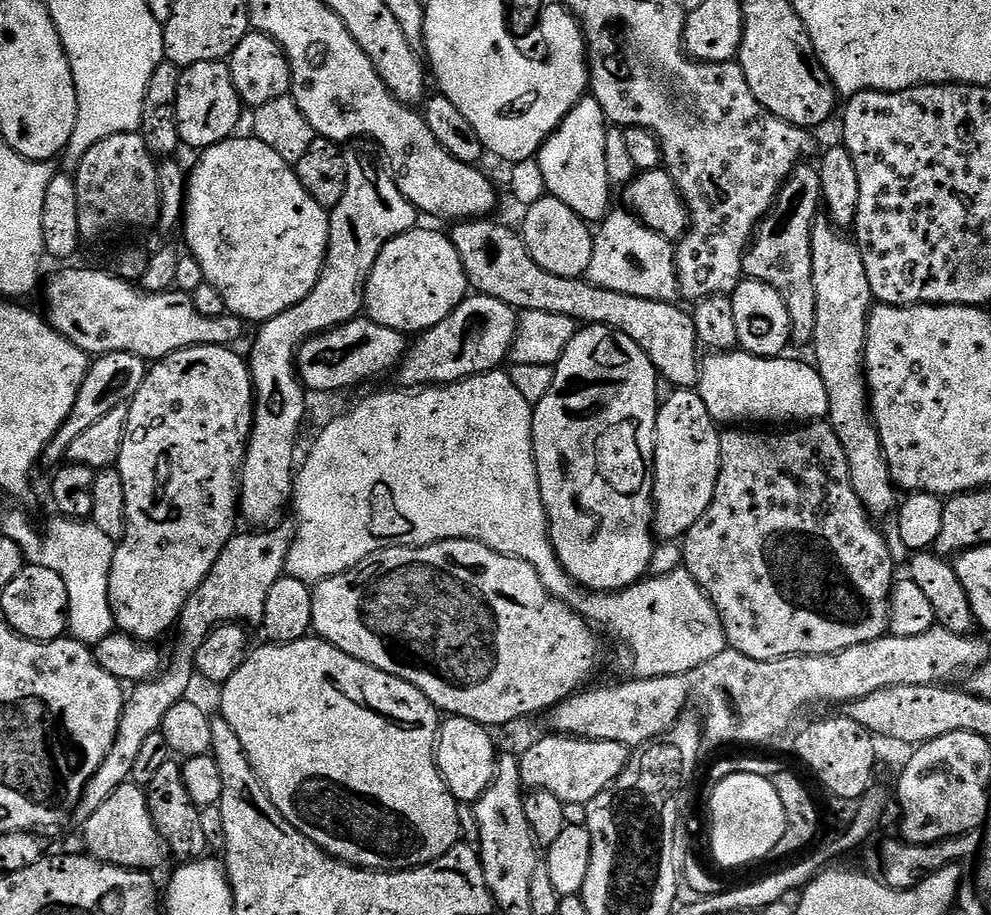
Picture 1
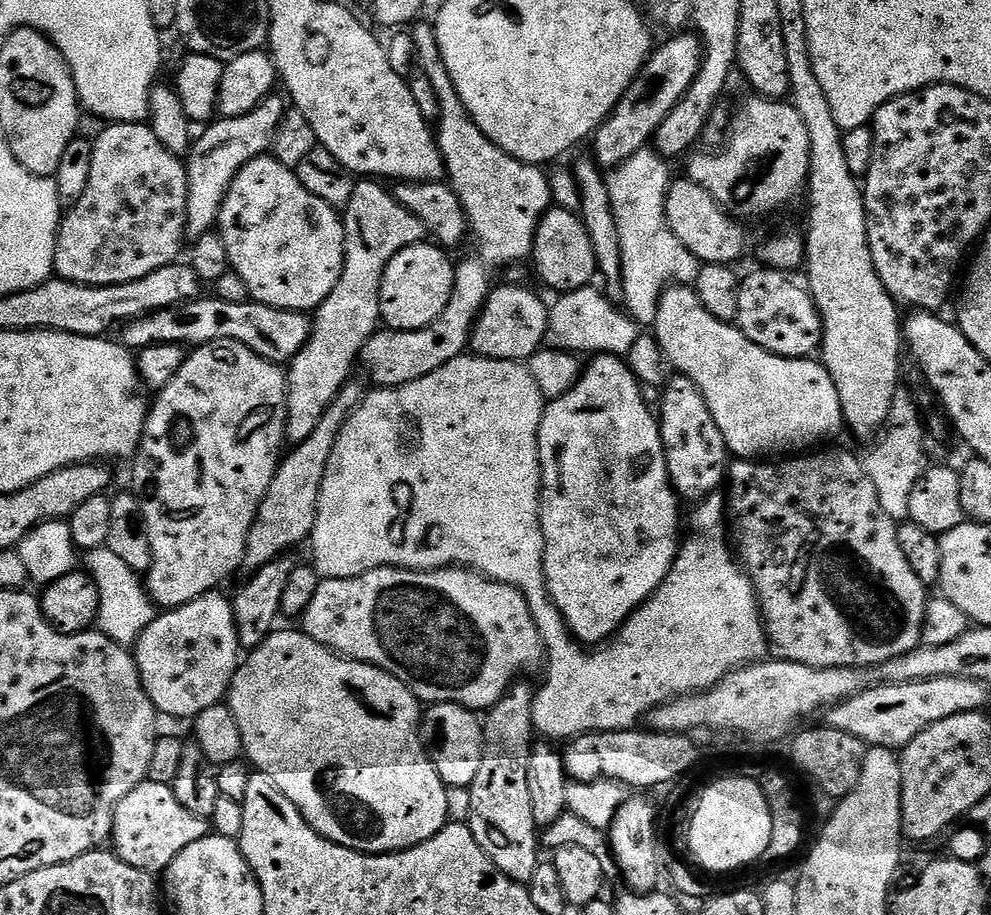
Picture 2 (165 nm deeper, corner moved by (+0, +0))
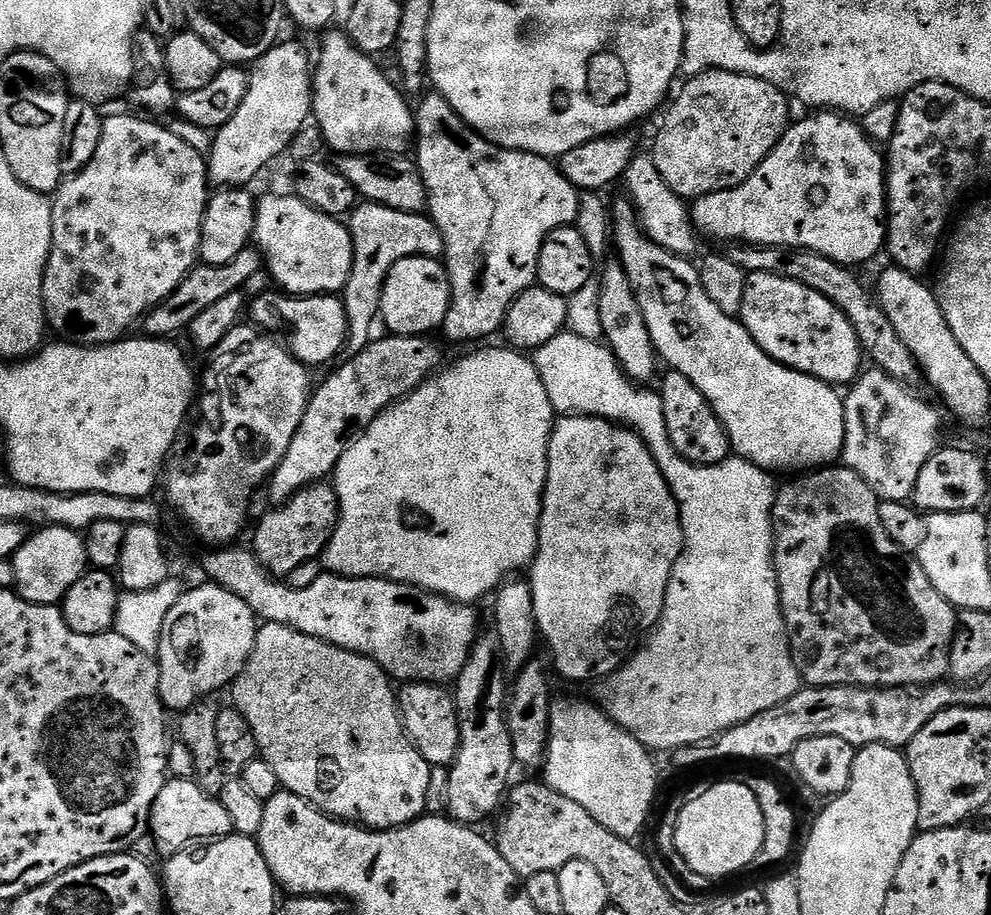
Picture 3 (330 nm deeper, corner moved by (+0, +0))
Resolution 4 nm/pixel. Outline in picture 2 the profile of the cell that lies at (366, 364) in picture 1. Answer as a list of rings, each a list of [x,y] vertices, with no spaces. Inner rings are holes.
[[[413,23],[410,31],[412,31],[412,44],[416,47],[416,60],[420,63],[419,71],[430,82],[430,86],[434,86],[434,94],[438,94],[440,117],[434,121],[436,145],[440,147],[444,159],[447,183],[455,190],[456,196],[462,202],[468,227],[474,240],[476,236],[477,244],[473,246],[472,257],[469,260],[464,260],[461,264],[459,261],[455,265],[456,277],[450,302],[446,302],[446,310],[442,310],[442,314],[434,318],[430,327],[419,328],[417,332],[377,330],[362,346],[358,364],[361,369],[364,367],[365,374],[373,380],[376,388],[397,388],[406,382],[426,378],[426,374],[434,374],[434,370],[446,366],[446,362],[469,351],[472,330],[476,327],[480,311],[484,309],[486,298],[494,287],[492,279],[496,276],[496,268],[504,270],[509,266],[519,265],[521,263],[519,260],[527,261],[531,257],[538,222],[553,203],[552,188],[548,185],[547,178],[540,173],[543,171],[535,164],[524,164],[520,160],[515,160],[510,154],[506,154],[494,141],[486,138],[486,134],[482,134],[482,130],[472,121],[450,78],[450,70],[446,70],[446,62],[438,46],[435,27],[431,23],[424,23]]]

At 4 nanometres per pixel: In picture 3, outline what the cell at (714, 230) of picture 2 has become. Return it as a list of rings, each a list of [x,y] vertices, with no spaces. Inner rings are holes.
[[[820,110],[815,114],[808,114],[805,120],[793,123],[784,132],[784,137],[770,150],[770,154],[746,178],[746,182],[737,184],[735,188],[727,188],[721,192],[705,192],[691,205],[691,220],[697,233],[705,232],[716,240],[754,244],[758,248],[787,248],[789,250],[803,250],[817,252],[839,264],[857,266],[881,255],[888,239],[888,186],[886,183],[886,156],[877,145],[873,144],[864,134],[863,127],[855,119],[842,118],[841,113],[835,110]]]

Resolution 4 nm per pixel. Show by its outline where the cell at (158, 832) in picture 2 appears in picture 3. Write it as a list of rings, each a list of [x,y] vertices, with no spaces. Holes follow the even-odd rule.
[[[165,779],[158,798],[154,798],[152,813],[148,816],[148,832],[156,843],[156,851],[167,858],[185,851],[191,840],[211,842],[222,836],[233,835],[230,814],[222,802],[210,794],[206,794],[196,784],[195,779]]]

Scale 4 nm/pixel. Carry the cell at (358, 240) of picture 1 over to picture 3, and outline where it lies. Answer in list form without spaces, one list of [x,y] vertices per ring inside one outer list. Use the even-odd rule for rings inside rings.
[[[361,203],[350,213],[350,231],[352,233],[352,269],[342,293],[346,318],[348,319],[349,353],[361,352],[373,339],[372,327],[380,320],[380,299],[386,274],[394,262],[411,256],[444,255],[444,235],[427,215],[415,212],[406,214],[402,210],[390,210],[381,204]]]

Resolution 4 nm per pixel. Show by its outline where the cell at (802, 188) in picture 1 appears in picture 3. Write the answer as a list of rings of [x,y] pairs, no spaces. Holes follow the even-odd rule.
[[[709,70],[695,73],[691,78],[693,80],[686,81],[680,93],[675,93],[676,101],[674,96],[667,105],[669,108],[664,116],[664,129],[657,134],[650,150],[658,173],[670,190],[685,202],[695,202],[705,192],[721,192],[746,182],[746,178],[754,174],[756,167],[767,158],[770,150],[774,150],[776,143],[784,137],[785,130],[790,127],[789,97],[761,76]]]

